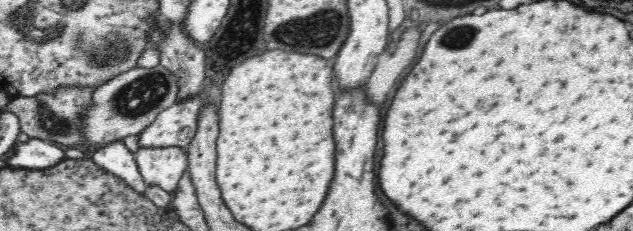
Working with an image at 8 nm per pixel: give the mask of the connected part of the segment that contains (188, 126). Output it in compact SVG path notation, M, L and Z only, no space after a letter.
M201 96L173 103L157 115L151 124L138 134L141 148L187 148L197 130L197 114L205 97Z

